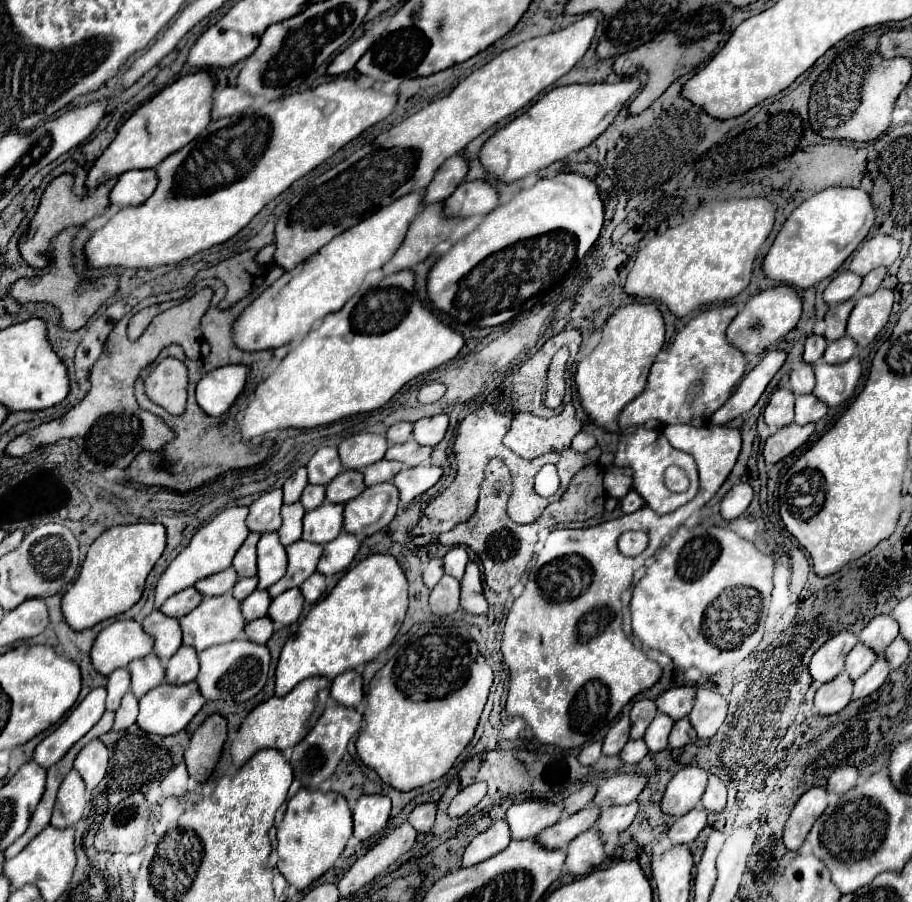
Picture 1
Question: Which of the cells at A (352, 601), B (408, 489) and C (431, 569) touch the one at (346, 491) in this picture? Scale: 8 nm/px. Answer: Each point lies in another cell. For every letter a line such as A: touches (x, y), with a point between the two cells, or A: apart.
A: apart
B: apart
C: apart

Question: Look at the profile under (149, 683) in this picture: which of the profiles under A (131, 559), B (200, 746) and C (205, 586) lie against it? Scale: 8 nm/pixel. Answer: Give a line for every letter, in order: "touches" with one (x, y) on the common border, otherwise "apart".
A: apart
B: apart
C: apart

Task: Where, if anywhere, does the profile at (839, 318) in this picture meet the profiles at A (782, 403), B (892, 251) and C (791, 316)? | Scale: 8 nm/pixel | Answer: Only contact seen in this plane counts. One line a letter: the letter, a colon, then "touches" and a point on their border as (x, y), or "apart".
A: apart
B: apart
C: apart

